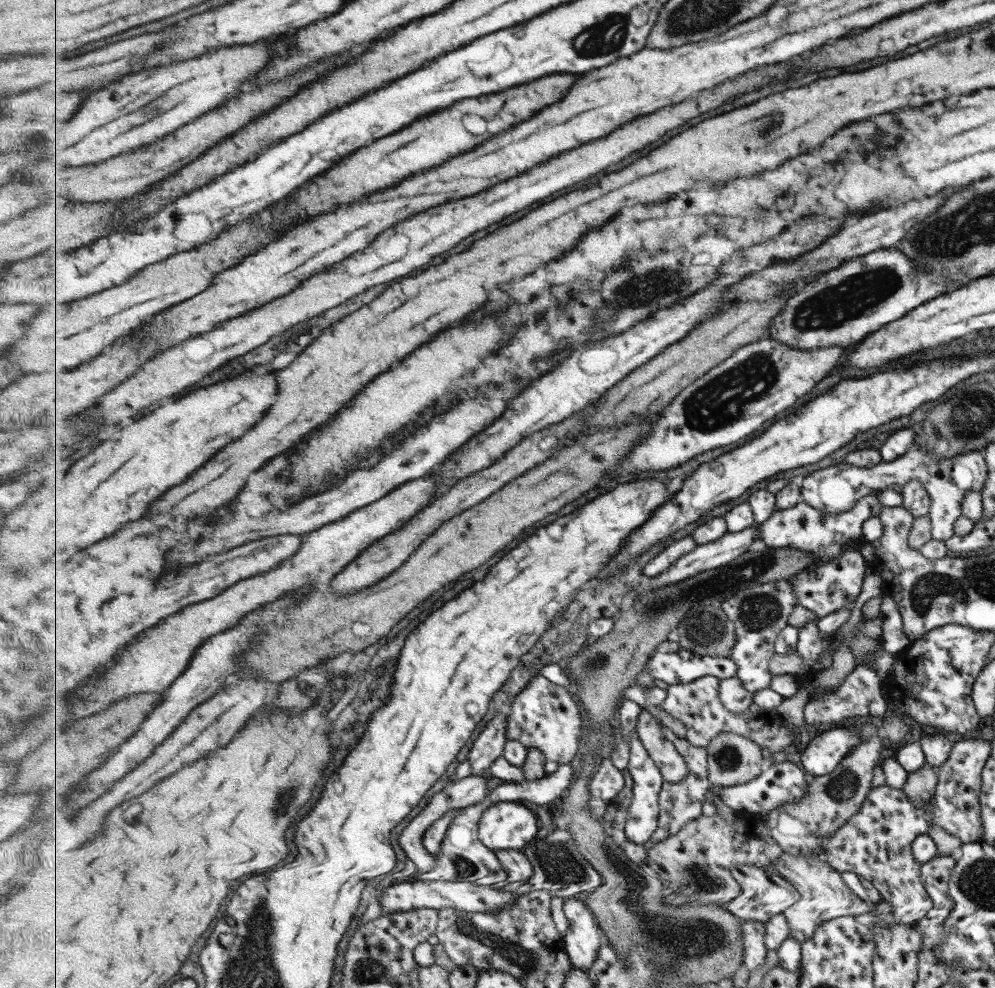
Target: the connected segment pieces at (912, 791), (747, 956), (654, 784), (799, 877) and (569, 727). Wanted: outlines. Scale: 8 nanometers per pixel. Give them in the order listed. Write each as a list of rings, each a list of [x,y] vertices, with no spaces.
[[[924,765],[915,772],[909,772],[905,784],[900,789],[913,805],[919,807],[929,805],[933,801],[936,782],[936,770],[929,765]]]
[[[745,921],[744,924],[744,963],[750,972],[761,970],[767,964],[767,952],[765,945],[767,936],[766,923],[763,921]]]
[[[637,730],[631,734],[631,760],[628,771],[633,777],[634,793],[626,822],[626,835],[631,842],[643,844],[652,840],[652,836],[660,826],[660,792],[664,789],[665,779],[660,768],[656,766],[652,755],[649,754],[644,743],[641,742]]]
[[[782,850],[772,868],[793,883],[801,893],[801,900],[784,912],[789,921],[790,936],[793,936],[797,942],[804,943],[811,940],[817,928],[820,928],[821,924],[824,924],[829,919],[840,916],[854,917],[858,914],[868,913],[872,909],[871,902],[861,900],[843,882],[840,873],[833,870],[825,860],[815,855],[815,853],[799,853],[795,855]]]
[[[537,675],[511,704],[507,738],[521,741],[527,748],[541,749],[547,760],[559,762],[560,766],[573,763],[579,757],[584,746],[584,730],[585,720],[573,696],[563,686],[541,675]]]

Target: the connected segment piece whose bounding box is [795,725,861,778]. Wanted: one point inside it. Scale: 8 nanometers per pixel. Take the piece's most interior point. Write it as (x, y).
(824, 752)

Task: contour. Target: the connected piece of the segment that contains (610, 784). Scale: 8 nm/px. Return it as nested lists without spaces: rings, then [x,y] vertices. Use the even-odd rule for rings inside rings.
[[[610,757],[603,760],[598,772],[593,775],[591,796],[599,797],[605,802],[613,800],[625,788],[625,774],[618,770]]]

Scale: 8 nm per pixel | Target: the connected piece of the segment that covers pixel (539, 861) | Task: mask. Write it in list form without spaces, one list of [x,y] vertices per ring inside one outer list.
[[[568,827],[556,828],[554,832],[545,837],[533,839],[533,842],[529,842],[523,848],[523,852],[533,863],[533,876],[529,880],[502,885],[504,890],[513,892],[517,897],[536,890],[548,890],[552,892],[553,896],[567,898],[581,892],[598,889],[605,884],[603,876],[593,868],[593,864],[577,848],[577,842],[573,840],[573,834],[569,832]]]

